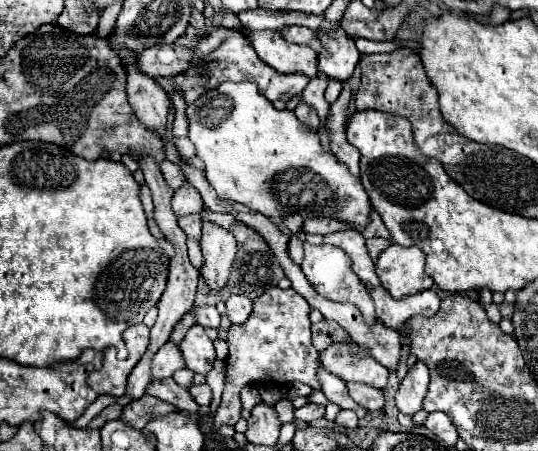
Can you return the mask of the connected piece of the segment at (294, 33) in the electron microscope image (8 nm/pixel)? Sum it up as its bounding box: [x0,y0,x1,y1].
[278,25,322,53]

